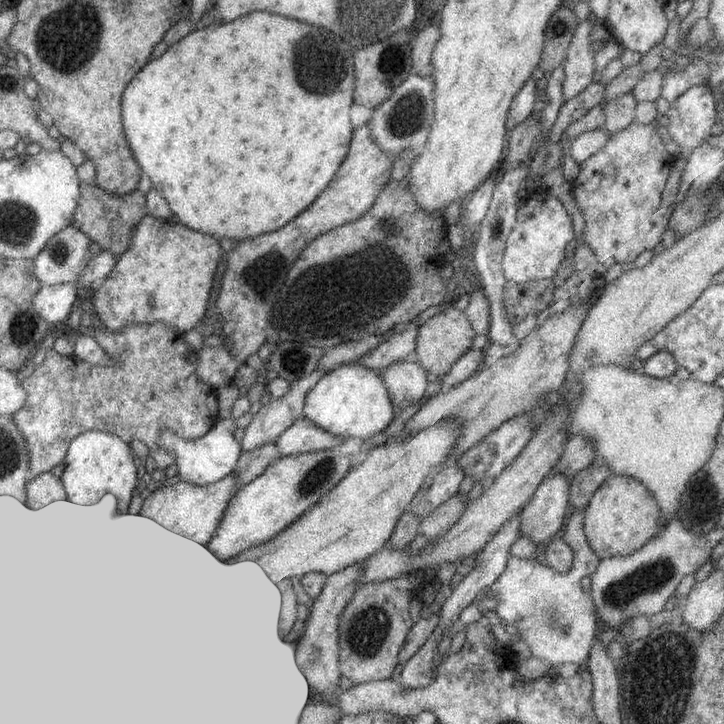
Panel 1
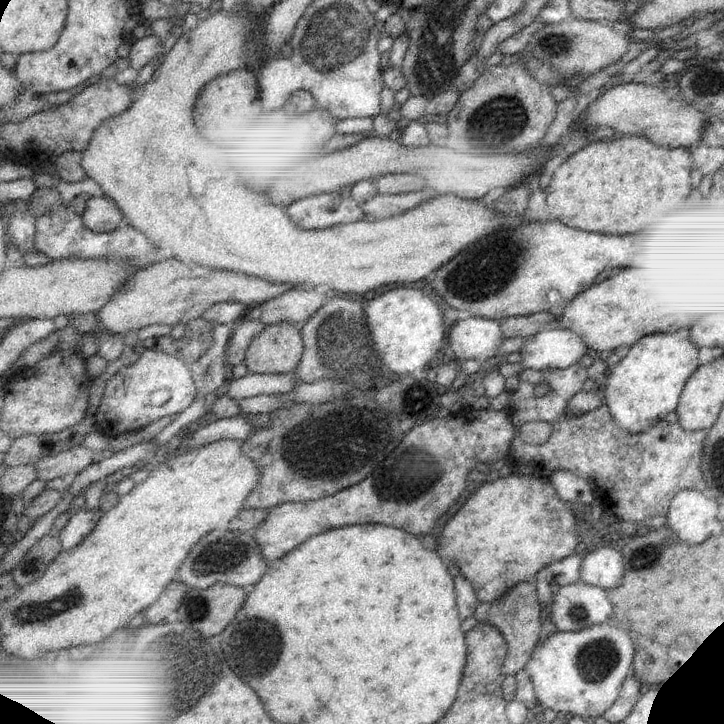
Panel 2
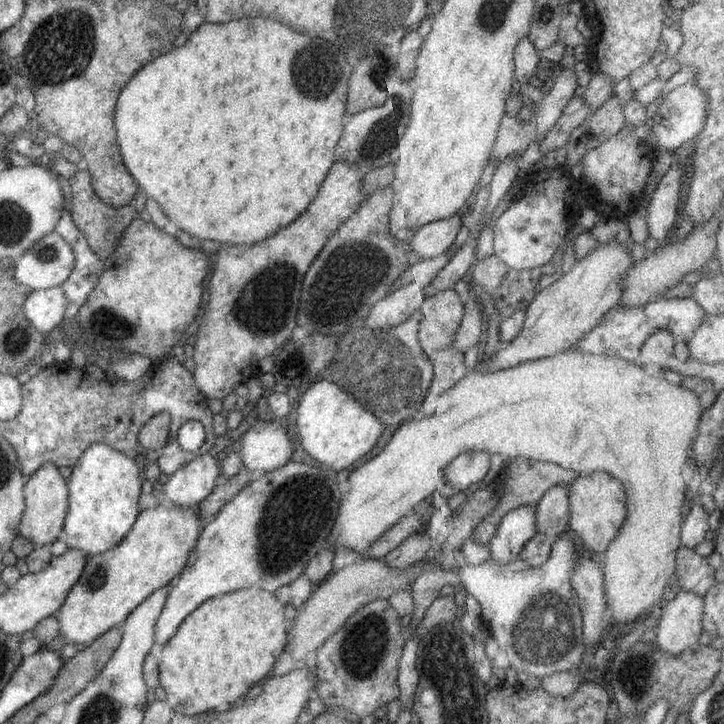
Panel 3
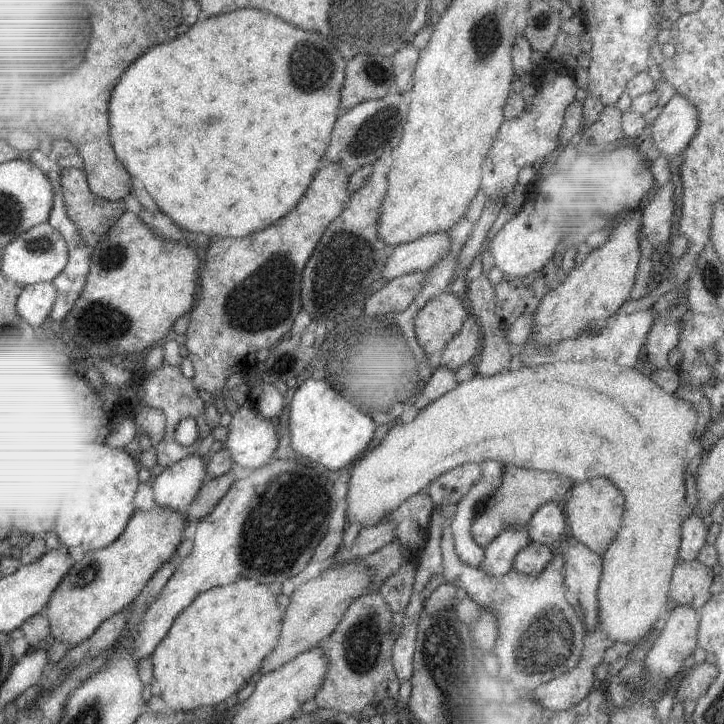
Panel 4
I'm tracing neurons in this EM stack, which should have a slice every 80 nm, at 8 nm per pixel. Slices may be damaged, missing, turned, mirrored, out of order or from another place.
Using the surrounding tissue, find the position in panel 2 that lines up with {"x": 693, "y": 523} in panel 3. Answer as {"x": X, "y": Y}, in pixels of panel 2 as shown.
{"x": 153, "y": 53}

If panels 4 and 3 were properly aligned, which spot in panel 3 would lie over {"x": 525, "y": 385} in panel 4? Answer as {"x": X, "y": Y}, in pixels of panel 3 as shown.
{"x": 523, "y": 378}

